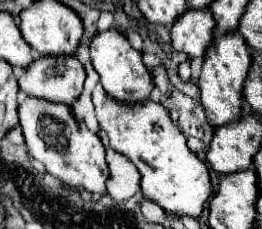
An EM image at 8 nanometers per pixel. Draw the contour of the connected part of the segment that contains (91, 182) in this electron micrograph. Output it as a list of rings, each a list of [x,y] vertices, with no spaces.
[[[25,97],[25,101],[19,103],[17,109],[29,153],[45,165],[47,173],[61,179],[67,187],[83,185],[89,193],[105,193],[105,181],[109,177],[105,147],[97,133],[93,133],[83,121],[75,119],[69,105],[57,105],[55,101]]]

